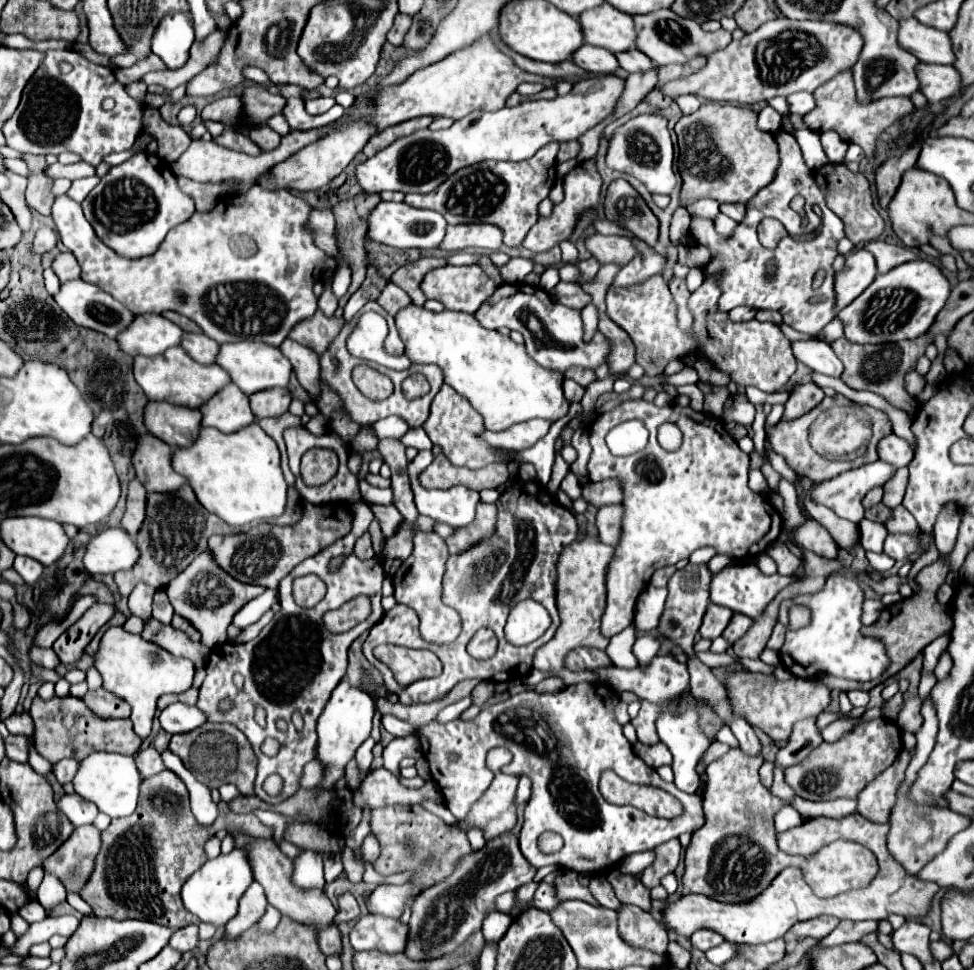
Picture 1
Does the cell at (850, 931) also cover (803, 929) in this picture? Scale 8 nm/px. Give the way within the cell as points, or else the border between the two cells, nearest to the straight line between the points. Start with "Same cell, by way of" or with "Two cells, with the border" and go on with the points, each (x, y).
Two cells, with the border (816, 943), (827, 938), (828, 934), (841, 921)

